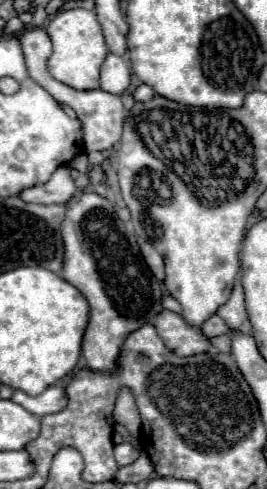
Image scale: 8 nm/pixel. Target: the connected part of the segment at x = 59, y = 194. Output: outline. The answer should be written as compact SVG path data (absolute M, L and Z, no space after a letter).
M60 166L46 184L30 186L28 190L22 190L18 196L24 202L32 202L32 204L62 204L74 192L76 192L76 186L74 186L74 180L70 178L70 168Z

